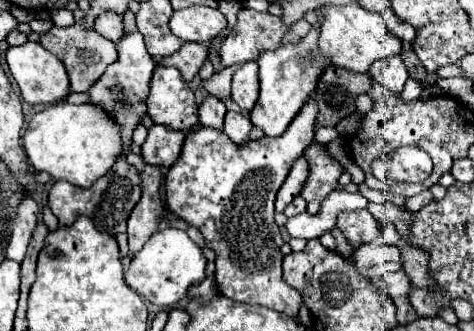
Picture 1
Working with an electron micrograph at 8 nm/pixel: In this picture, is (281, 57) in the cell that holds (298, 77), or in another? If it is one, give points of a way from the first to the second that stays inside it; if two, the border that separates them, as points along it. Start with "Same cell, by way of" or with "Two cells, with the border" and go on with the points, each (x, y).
Same cell, by way of (293, 57)

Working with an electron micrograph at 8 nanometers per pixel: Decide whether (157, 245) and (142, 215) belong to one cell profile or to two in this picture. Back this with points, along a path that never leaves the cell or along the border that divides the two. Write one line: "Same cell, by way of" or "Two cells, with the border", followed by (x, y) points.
Two cells, with the border (131, 258), (143, 248), (149, 237), (158, 230)

